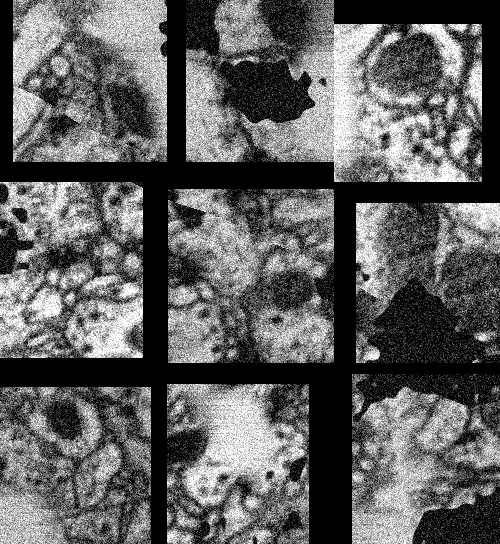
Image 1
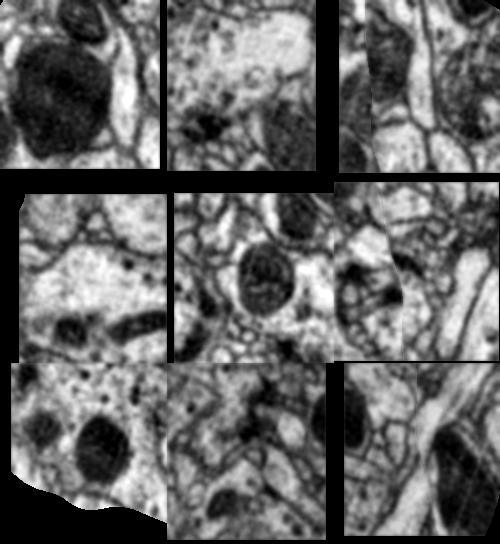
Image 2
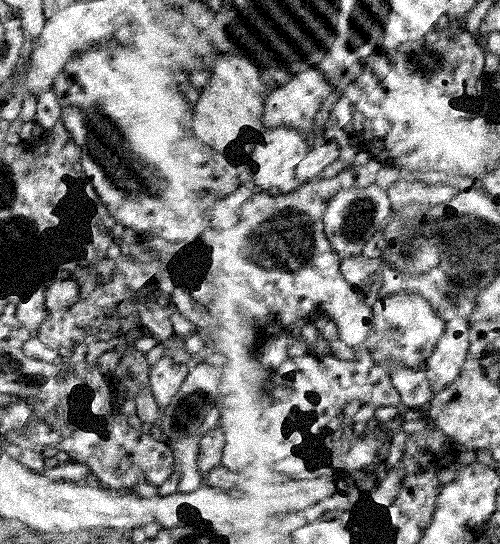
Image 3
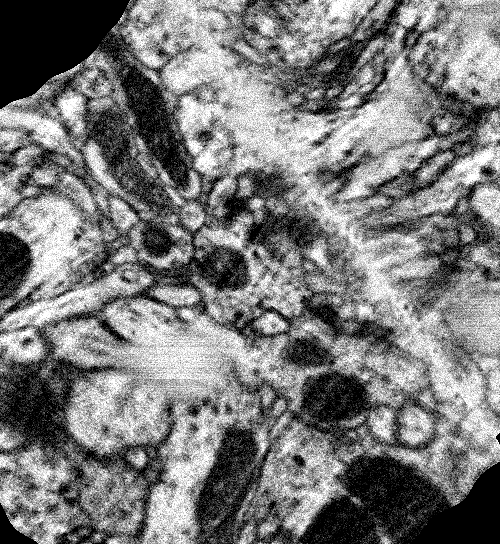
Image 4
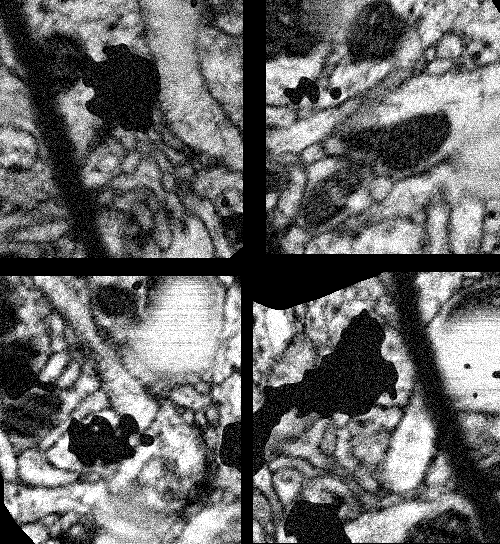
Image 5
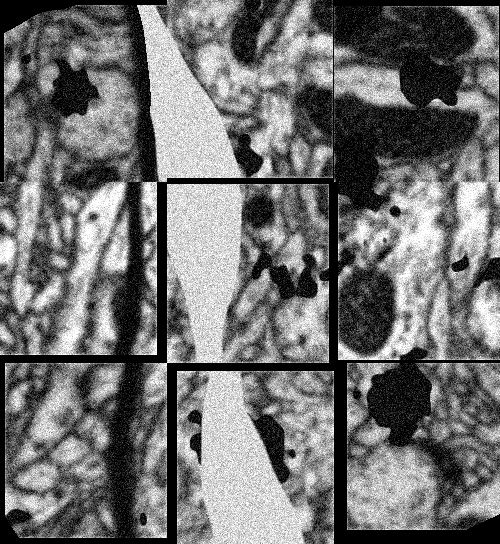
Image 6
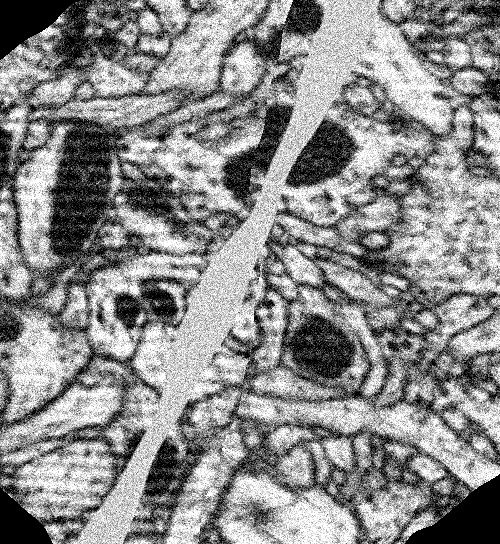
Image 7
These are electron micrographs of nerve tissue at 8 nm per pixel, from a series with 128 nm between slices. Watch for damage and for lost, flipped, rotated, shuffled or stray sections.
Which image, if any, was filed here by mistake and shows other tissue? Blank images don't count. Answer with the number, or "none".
none

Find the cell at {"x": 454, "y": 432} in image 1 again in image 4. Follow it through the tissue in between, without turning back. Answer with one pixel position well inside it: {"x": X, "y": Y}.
{"x": 185, "y": 71}

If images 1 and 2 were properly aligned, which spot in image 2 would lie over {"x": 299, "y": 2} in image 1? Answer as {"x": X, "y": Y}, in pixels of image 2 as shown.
{"x": 56, "y": 109}

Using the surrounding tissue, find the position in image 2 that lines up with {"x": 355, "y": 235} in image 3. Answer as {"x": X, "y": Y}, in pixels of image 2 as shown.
{"x": 297, "y": 216}

